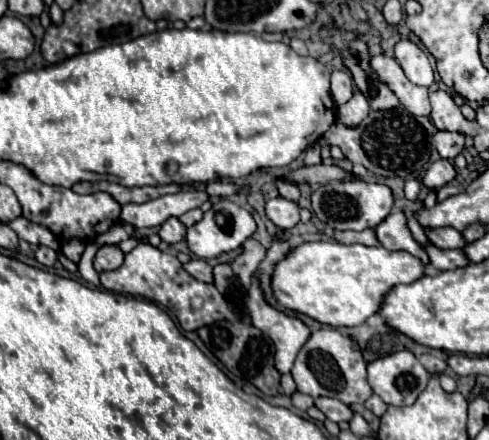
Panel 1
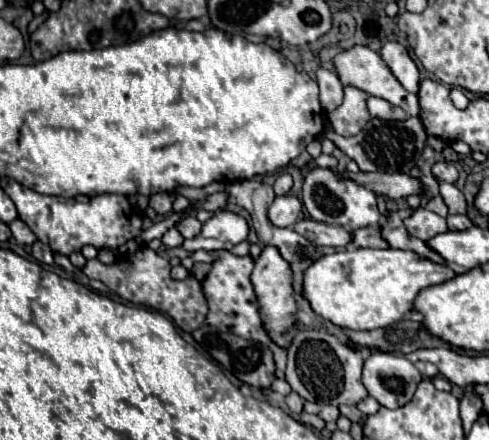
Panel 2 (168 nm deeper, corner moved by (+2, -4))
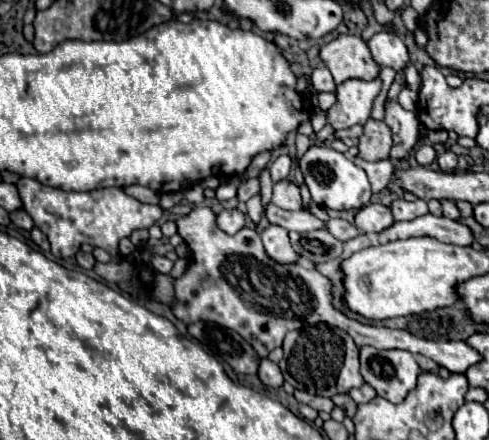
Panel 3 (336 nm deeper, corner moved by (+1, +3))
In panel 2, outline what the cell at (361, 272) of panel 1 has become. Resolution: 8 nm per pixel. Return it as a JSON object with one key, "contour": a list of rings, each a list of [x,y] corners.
{"contour":[[[346,249],[322,255],[306,271],[302,279],[302,295],[312,311],[322,319],[344,329],[378,329],[396,323],[412,309],[412,301],[420,289],[444,283],[454,277],[450,267],[442,267],[412,251],[402,249]]]}

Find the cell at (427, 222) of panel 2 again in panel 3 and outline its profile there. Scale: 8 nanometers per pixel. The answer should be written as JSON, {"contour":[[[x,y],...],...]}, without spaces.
{"contour":[[[393,200],[391,202],[391,214],[395,220],[413,220],[417,216],[423,216],[427,214],[427,202],[425,200],[413,200],[413,202],[407,202],[407,200]]]}

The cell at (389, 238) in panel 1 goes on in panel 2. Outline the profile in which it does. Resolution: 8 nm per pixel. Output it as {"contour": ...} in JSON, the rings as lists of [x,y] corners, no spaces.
{"contour":[[[362,227],[362,231],[354,231],[354,247],[376,247],[376,249],[388,249],[388,241],[382,237],[382,227]]]}

